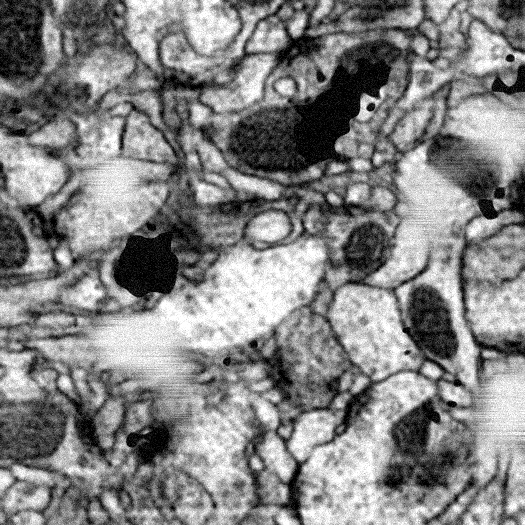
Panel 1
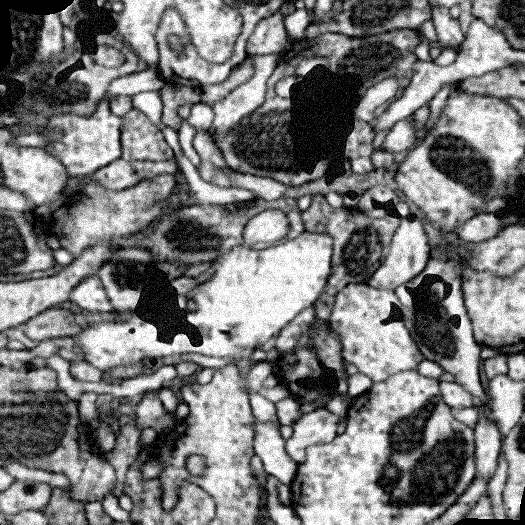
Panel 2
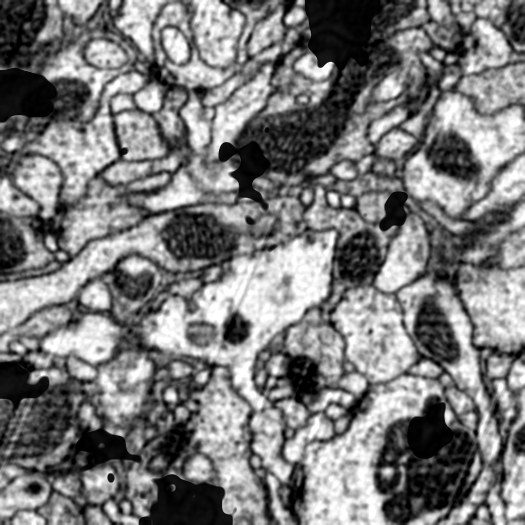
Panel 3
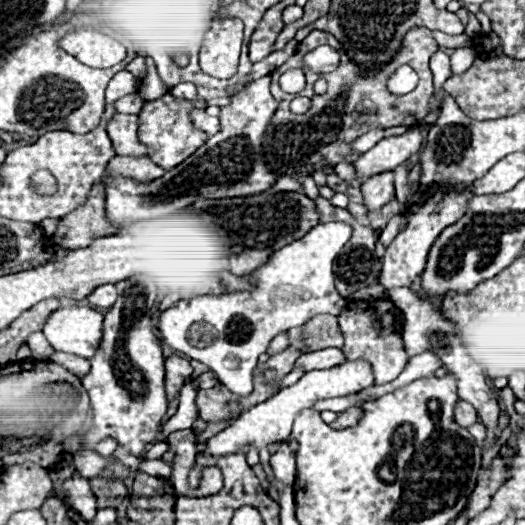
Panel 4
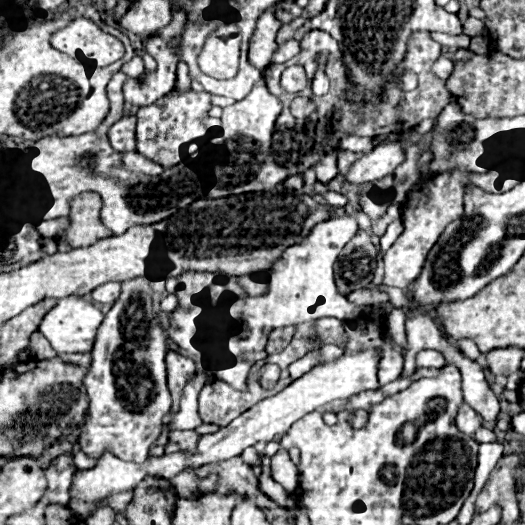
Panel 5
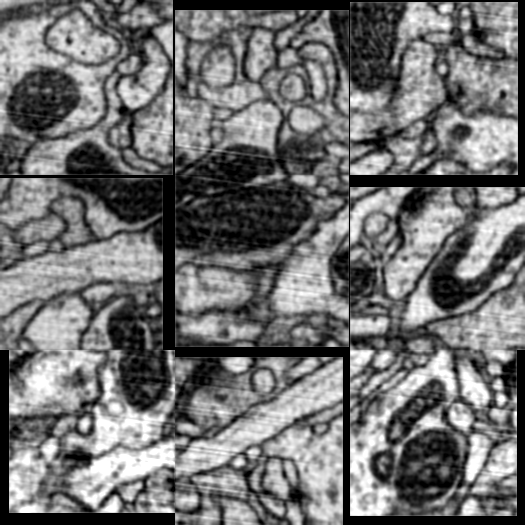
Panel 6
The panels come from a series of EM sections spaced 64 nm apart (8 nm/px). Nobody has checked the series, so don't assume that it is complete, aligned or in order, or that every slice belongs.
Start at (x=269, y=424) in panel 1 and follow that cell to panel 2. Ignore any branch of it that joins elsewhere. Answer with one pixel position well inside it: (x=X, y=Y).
(x=265, y=410)

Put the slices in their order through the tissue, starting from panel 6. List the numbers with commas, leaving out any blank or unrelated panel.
6, 5, 4, 3, 2, 1

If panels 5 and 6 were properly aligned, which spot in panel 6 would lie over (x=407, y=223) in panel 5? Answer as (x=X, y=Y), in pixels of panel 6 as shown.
(x=407, y=235)

